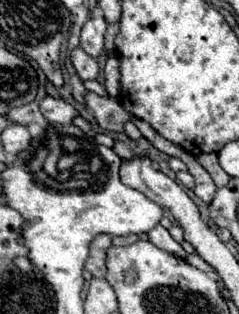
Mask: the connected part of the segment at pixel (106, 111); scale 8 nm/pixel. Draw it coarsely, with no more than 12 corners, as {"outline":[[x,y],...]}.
{"outline":[[86,95],[104,131],[122,133],[130,113],[116,97]]}

